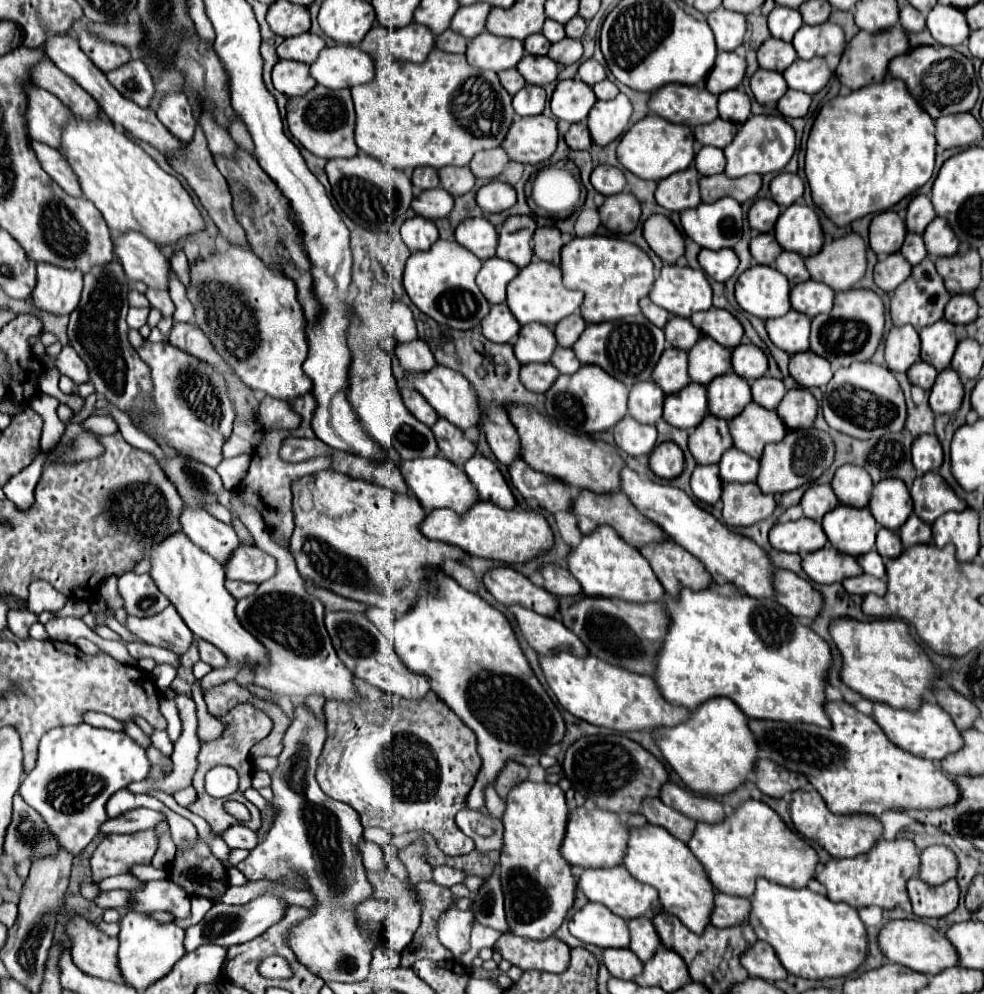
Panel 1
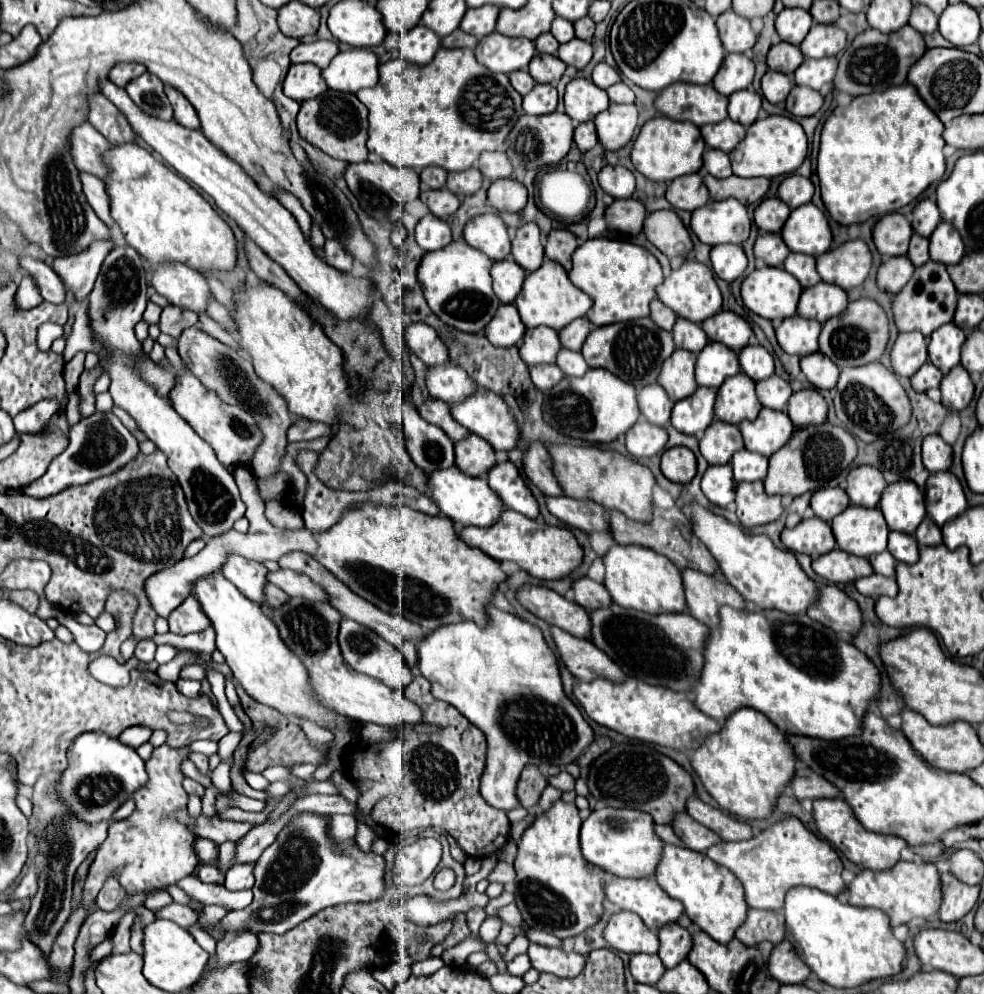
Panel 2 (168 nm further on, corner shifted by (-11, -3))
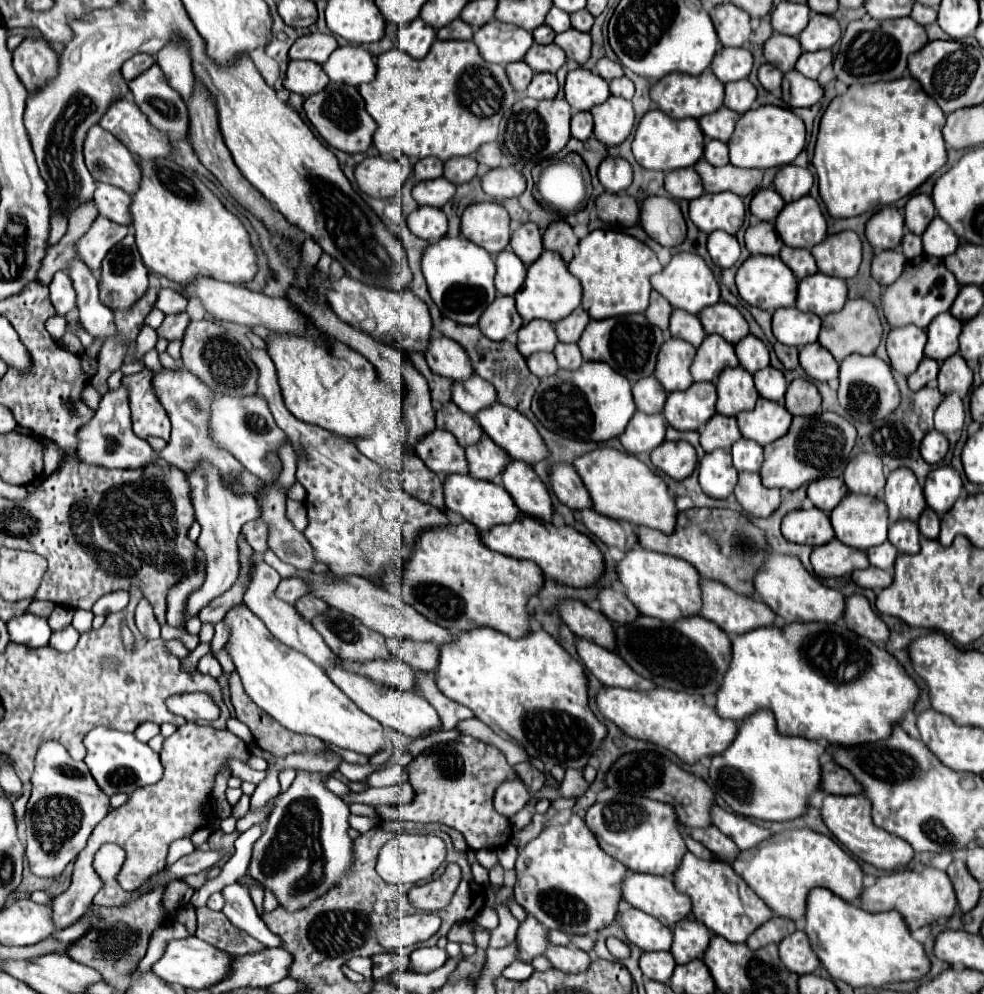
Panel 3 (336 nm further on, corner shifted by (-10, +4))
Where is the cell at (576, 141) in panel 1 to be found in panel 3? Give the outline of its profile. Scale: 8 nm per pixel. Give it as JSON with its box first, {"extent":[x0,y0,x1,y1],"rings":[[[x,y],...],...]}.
{"extent":[571,111,593,141],"rings":[[[589,111],[575,113],[571,119],[571,135],[579,141],[587,141],[593,133],[593,117]]]}

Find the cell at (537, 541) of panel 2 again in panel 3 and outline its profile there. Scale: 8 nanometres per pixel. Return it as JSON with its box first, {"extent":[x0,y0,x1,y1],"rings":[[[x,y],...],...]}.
{"extent":[481,513,603,587],"rings":[[[519,513],[517,521],[509,525],[495,525],[489,531],[481,533],[481,541],[491,551],[515,557],[515,559],[529,559],[539,565],[547,579],[571,585],[571,587],[585,587],[591,585],[603,573],[603,555],[597,545],[583,533],[573,527],[555,527],[553,523],[543,523],[535,517]]]}

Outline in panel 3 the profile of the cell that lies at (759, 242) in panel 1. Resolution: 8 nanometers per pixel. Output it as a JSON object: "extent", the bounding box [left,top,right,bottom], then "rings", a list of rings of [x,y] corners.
{"extent":[745,223,783,255],"rings":[[[757,223],[755,227],[747,229],[745,247],[751,251],[751,255],[779,255],[783,241],[771,223]]]}

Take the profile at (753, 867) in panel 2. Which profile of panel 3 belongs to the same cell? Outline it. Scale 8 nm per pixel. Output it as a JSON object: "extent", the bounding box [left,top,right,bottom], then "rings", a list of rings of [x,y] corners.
{"extent":[731,829,863,923],"rings":[[[785,829],[761,841],[757,847],[741,851],[731,867],[747,885],[765,901],[765,905],[797,923],[803,921],[807,893],[813,887],[827,887],[841,899],[853,901],[863,889],[863,871],[857,861],[847,855],[831,837],[811,829]]]}

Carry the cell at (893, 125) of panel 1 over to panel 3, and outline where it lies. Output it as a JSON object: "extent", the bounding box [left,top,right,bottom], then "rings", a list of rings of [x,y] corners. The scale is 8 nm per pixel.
{"extent":[813,77,947,217],"rings":[[[901,77],[899,81],[879,81],[875,85],[851,85],[843,95],[835,97],[825,109],[819,125],[813,167],[819,179],[819,195],[831,217],[855,217],[875,207],[891,205],[913,193],[923,181],[947,163],[945,141],[941,129],[945,125],[943,111],[923,93],[919,81]]]}

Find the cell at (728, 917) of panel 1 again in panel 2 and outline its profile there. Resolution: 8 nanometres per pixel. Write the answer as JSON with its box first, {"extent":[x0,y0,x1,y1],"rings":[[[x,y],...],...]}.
{"extent":[736,908,786,946],"rings":[[[750,908],[746,922],[736,930],[736,938],[748,946],[760,944],[764,940],[768,940],[772,944],[780,944],[786,938],[784,912]]]}

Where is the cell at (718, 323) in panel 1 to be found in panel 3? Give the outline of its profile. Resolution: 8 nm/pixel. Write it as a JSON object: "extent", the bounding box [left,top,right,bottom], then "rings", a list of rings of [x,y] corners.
{"extent":[699,301,749,345],"rings":[[[719,301],[699,313],[705,333],[717,333],[733,345],[749,335],[749,325],[745,317],[729,303]]]}

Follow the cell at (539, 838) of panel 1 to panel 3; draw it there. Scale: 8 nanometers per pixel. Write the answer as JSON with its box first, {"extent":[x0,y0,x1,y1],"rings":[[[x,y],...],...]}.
{"extent":[515,813,627,935],"rings":[[[573,813],[565,825],[549,825],[521,847],[515,871],[515,901],[529,915],[547,929],[559,929],[567,935],[587,935],[613,923],[627,867],[599,849],[585,821]]]}

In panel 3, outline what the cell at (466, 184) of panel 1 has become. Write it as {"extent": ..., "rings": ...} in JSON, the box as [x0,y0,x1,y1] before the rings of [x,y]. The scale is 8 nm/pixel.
{"extent":[443,157,477,185],"rings":[[[453,157],[445,161],[443,177],[455,185],[469,183],[477,175],[477,161],[473,157]]]}

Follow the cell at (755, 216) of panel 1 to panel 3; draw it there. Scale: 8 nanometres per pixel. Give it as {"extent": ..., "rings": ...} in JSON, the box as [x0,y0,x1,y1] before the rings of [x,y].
{"extent":[749,189,785,223],"rings":[[[761,189],[761,191],[757,191],[753,195],[749,209],[761,221],[773,223],[775,217],[779,215],[779,211],[783,209],[783,205],[785,205],[785,201],[783,201],[783,197],[775,189]]]}

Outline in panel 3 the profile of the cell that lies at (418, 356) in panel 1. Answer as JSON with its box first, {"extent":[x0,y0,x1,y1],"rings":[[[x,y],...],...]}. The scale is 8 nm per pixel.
{"extent":[451,375,497,415],"rings":[[[473,375],[469,381],[453,381],[451,399],[469,415],[475,415],[477,409],[491,405],[497,399],[495,389],[483,381],[479,375]]]}

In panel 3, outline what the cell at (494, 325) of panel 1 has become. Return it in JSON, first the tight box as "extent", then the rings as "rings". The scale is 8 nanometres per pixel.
{"extent":[479,297,523,341],"rings":[[[497,297],[479,319],[479,329],[493,341],[503,341],[505,337],[517,333],[521,325],[523,319],[515,309],[513,297]]]}

